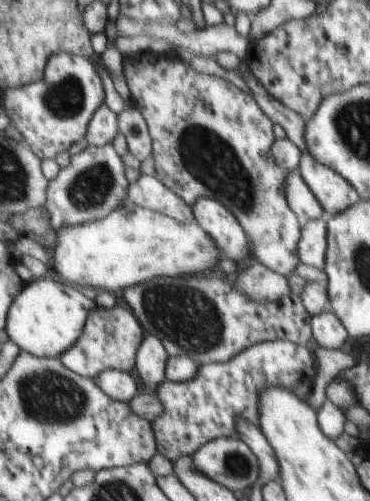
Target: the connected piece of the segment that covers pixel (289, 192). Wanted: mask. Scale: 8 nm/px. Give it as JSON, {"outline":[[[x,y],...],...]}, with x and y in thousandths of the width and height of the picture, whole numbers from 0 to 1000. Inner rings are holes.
{"outline":[[[808,343],[776,347],[770,385],[784,413],[803,427],[816,449],[832,439],[881,433],[870,411]]]}

